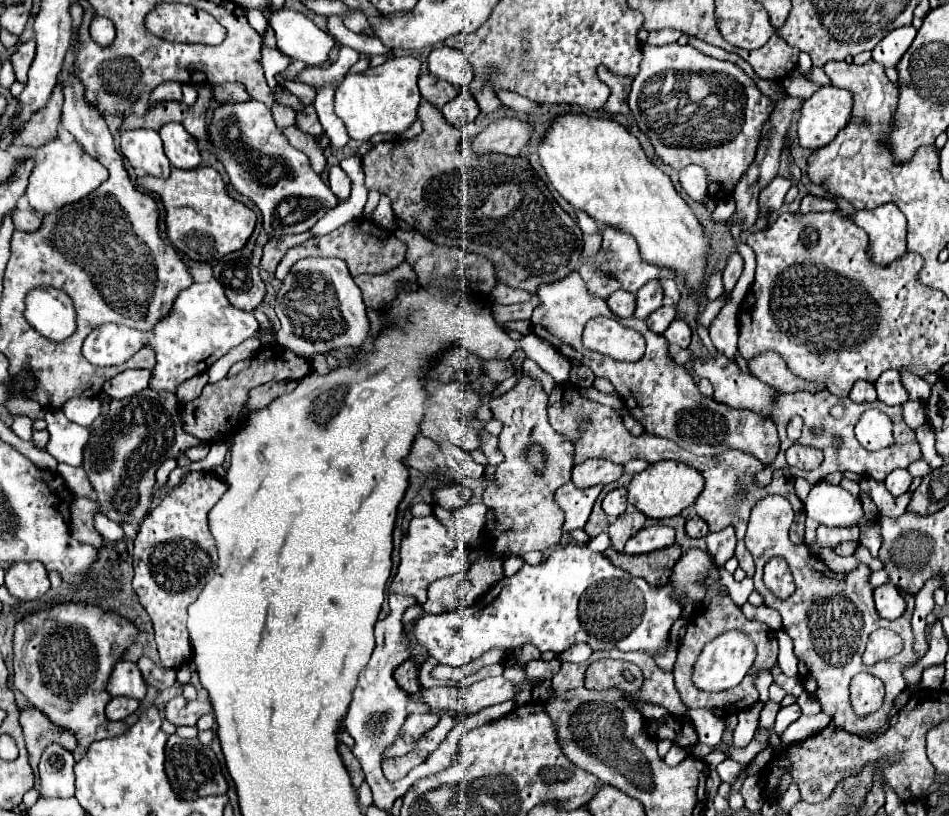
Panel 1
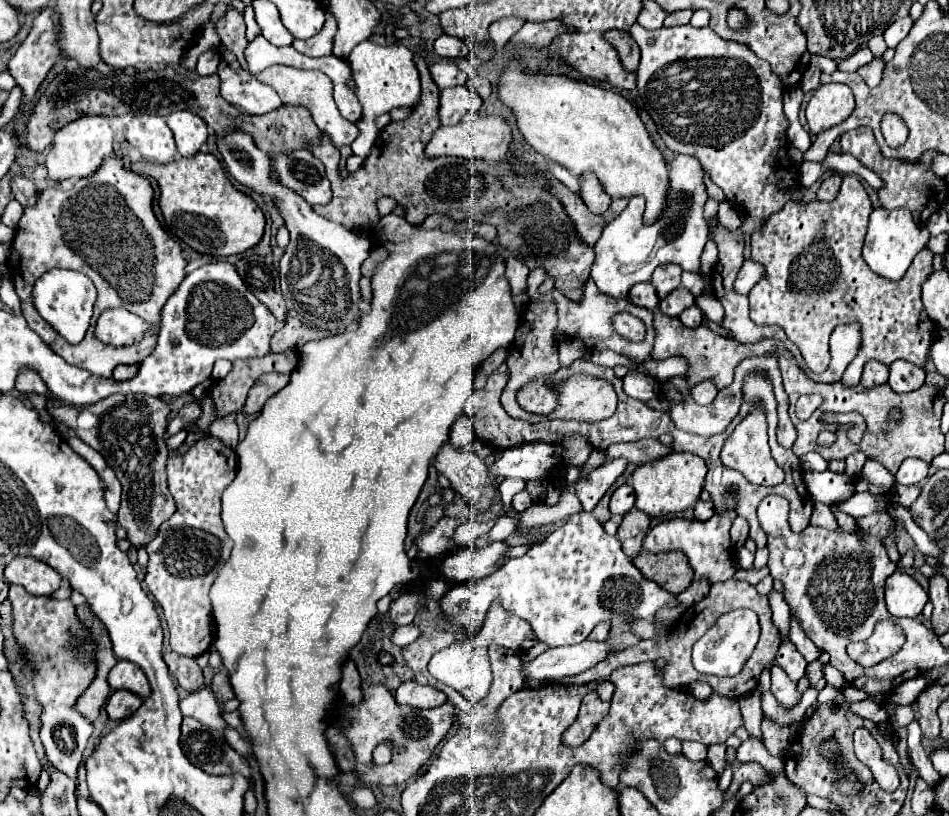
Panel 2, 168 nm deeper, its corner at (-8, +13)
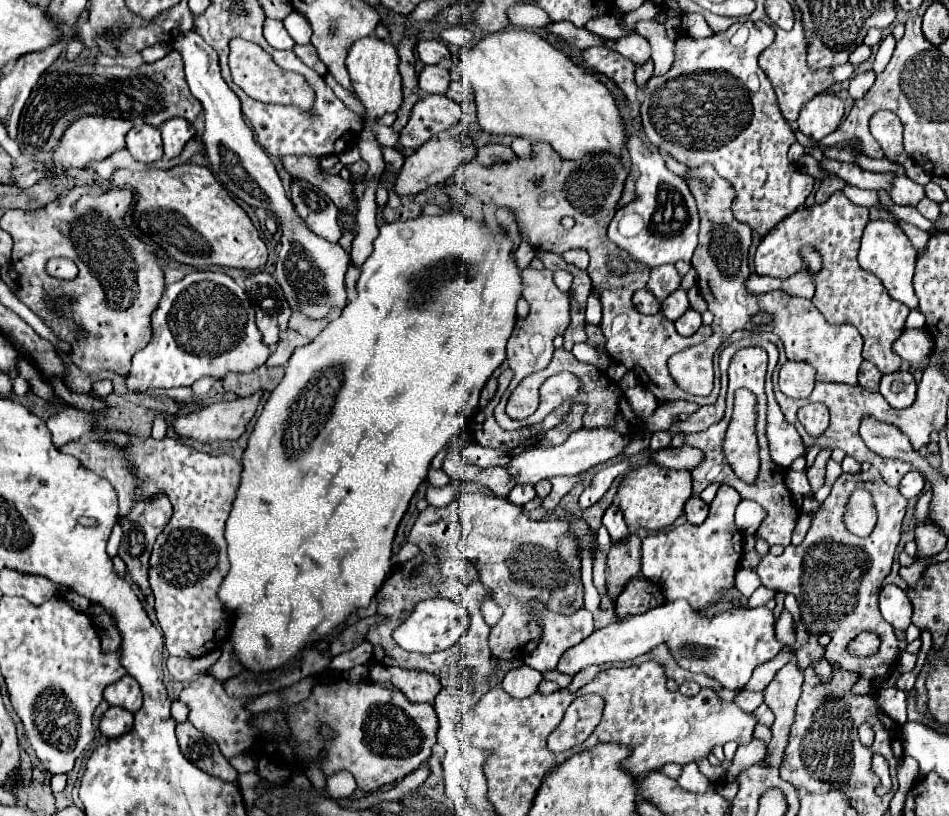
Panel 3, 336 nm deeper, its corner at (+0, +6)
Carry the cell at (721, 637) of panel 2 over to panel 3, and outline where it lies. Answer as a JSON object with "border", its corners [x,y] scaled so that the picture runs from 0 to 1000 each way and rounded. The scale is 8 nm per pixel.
{"border":[[[713,734],[703,737],[682,751],[667,754],[661,761],[648,761],[635,771],[627,771],[608,793],[602,793],[591,803],[585,822],[606,830],[612,820],[621,815],[665,810],[686,798],[694,788],[705,790],[709,805],[720,820],[751,830],[770,847],[782,846],[793,820],[800,813],[815,808],[825,795],[825,790],[817,783],[815,751],[806,741],[783,749],[766,749],[753,754],[751,759],[743,759],[734,749],[730,749],[726,739],[722,739],[722,734]]]}

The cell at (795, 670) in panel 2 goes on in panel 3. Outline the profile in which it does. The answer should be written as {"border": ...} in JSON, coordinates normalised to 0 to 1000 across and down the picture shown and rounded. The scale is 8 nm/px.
{"border":[[[825,749],[819,766],[817,766],[817,778],[821,783],[821,788],[825,788],[827,795],[838,795],[838,776],[836,776],[836,759],[831,754],[831,749]]]}

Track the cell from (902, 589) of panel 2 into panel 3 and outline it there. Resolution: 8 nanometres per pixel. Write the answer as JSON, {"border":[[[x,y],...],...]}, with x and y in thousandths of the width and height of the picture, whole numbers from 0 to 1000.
{"border":[[[933,717],[926,727],[926,749],[935,763],[943,771],[954,773],[960,766],[962,741],[956,734],[956,727],[945,717]]]}

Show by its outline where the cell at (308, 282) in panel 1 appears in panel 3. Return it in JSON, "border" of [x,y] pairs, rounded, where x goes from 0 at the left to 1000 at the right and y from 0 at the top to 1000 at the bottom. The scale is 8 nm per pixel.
{"border":[[[205,38],[187,45],[182,60],[193,67],[195,99],[199,104],[199,112],[212,124],[216,134],[216,158],[210,170],[216,180],[216,192],[222,202],[222,210],[241,237],[250,239],[264,254],[281,256],[283,263],[288,263],[298,281],[290,339],[294,352],[298,354],[300,369],[309,381],[319,384],[328,393],[342,391],[351,376],[361,379],[366,374],[364,335],[370,320],[368,310],[357,298],[349,298],[334,286],[330,288],[323,273],[315,266],[311,251],[307,249],[294,222],[290,202],[271,178],[264,156],[256,148],[252,119],[239,107],[239,102],[235,102],[229,65]]]}

